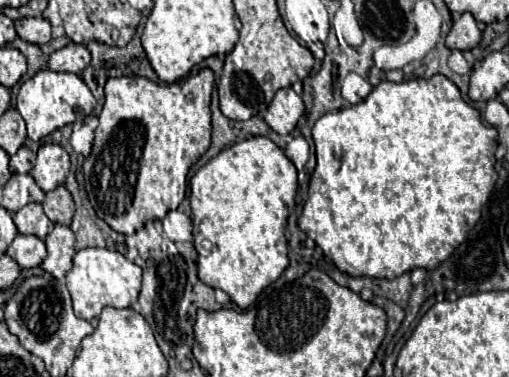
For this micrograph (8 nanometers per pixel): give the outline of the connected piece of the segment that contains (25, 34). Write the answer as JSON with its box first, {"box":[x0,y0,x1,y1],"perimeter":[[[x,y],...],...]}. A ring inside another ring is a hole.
{"box":[16,17,50,45],"perimeter":[[[22,17],[16,21],[16,33],[20,39],[42,45],[50,41],[50,21],[44,17]]]}

